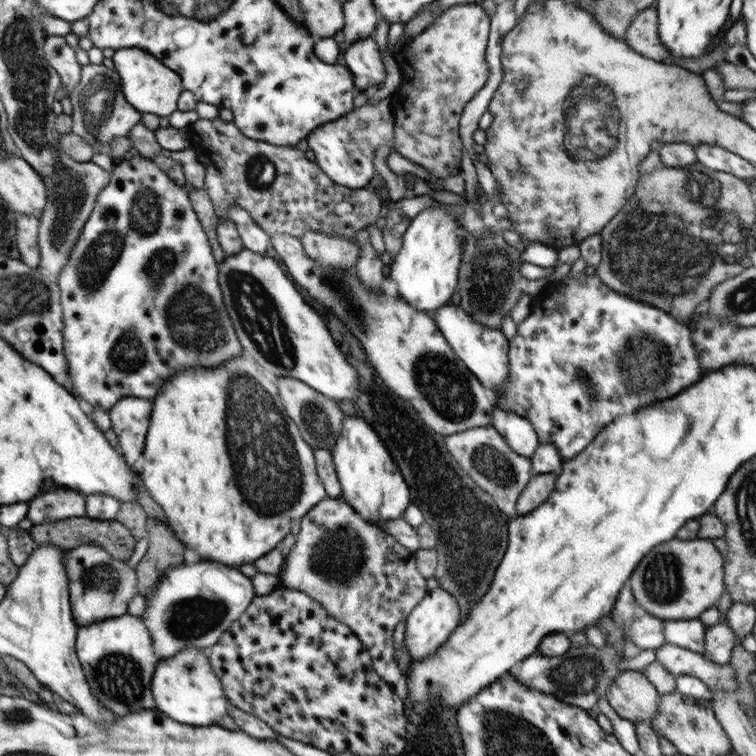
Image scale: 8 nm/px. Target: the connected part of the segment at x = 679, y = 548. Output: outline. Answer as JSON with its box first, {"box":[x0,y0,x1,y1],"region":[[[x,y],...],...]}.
{"box":[628,539,726,620],"region":[[[711,539],[670,540],[650,550],[628,582],[637,602],[651,615],[670,620],[698,619],[726,591],[724,565],[725,559]]]}

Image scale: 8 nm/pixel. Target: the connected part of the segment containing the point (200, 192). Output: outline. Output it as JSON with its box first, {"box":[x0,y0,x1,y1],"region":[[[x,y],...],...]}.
{"box":[189,189,226,263],"region":[[[195,189],[194,192],[189,193],[189,199],[204,232],[207,234],[212,254],[216,257],[218,263],[222,262],[226,254],[217,239],[217,224],[220,220],[217,216],[214,203],[205,189]]]}

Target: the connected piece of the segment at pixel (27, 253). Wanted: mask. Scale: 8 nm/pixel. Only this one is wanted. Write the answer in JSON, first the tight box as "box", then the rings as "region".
{"box":[16,214,41,269],"region":[[[25,214],[20,215],[16,236],[21,260],[30,268],[37,269],[41,264],[41,250],[38,246],[39,219]]]}

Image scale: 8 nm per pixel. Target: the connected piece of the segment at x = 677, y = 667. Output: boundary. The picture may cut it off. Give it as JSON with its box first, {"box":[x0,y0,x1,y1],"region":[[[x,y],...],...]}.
{"box":[655,643,737,693],"region":[[[664,643],[657,648],[655,655],[655,660],[675,677],[682,674],[695,676],[703,680],[712,693],[716,689],[735,692],[737,680],[729,663],[720,665],[710,662],[702,653],[692,652],[688,648],[680,648],[670,643]]]}

